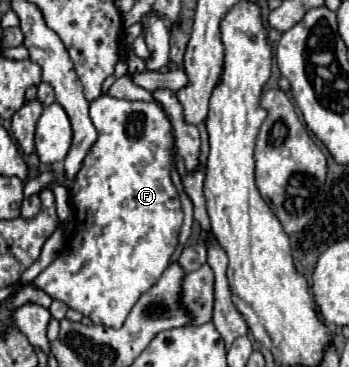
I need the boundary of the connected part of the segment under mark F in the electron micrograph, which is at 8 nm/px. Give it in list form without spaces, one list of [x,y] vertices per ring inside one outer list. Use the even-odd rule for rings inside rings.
[[[106,94],[90,102],[90,118],[98,130],[98,142],[84,160],[76,182],[70,184],[70,198],[74,204],[74,234],[68,240],[64,256],[58,256],[32,282],[34,288],[46,292],[50,298],[66,302],[70,308],[88,316],[94,324],[120,328],[136,304],[136,300],[154,286],[154,282],[168,268],[170,256],[178,246],[182,228],[180,194],[170,178],[174,166],[172,158],[172,126],[164,110],[154,102],[130,102],[110,98]]]

